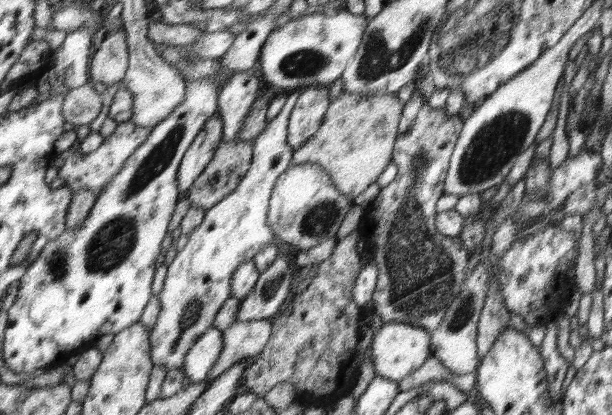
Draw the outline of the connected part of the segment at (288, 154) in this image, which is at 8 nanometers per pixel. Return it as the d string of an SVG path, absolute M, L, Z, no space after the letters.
M302 89L289 91L280 113L253 140L253 158L249 172L238 187L213 208L206 210L202 223L188 236L185 247L176 254L168 267L164 285L157 298L160 311L156 325L149 332L153 365L163 365L167 371L181 367L192 345L213 327L216 314L229 299L230 284L237 269L252 259L261 249L277 242L269 224L269 201L278 176L292 163L295 150L288 144L289 117Z

